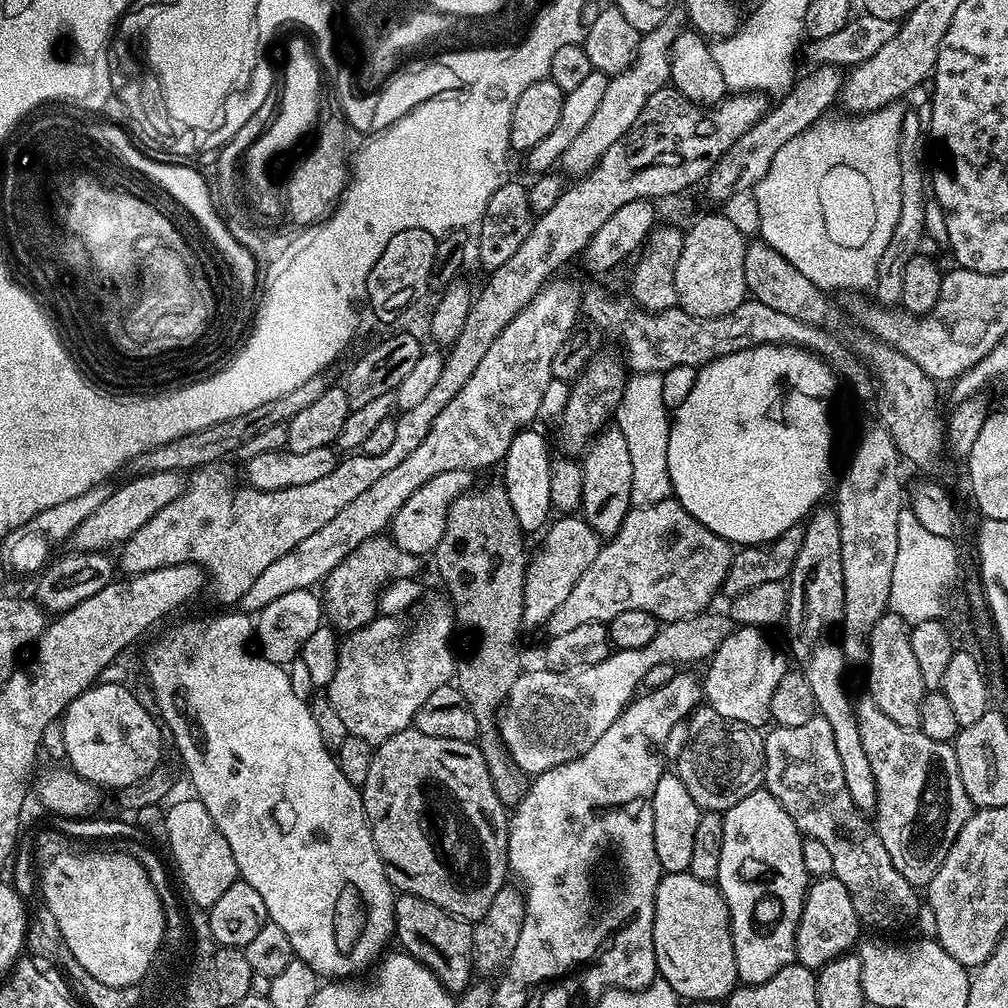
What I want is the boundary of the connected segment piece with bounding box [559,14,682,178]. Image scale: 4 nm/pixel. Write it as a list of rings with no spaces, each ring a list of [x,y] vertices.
[[[669,14],[654,29],[643,33],[638,42],[636,57],[632,59],[632,65],[626,70],[613,75],[606,86],[606,94],[602,98],[601,104],[596,109],[593,116],[590,117],[590,123],[574,138],[573,144],[562,154],[559,167],[563,175],[568,178],[579,178],[587,176],[590,170],[634,126],[638,114],[642,114],[642,106],[659,88],[665,87],[670,81],[670,46],[674,46],[674,38],[682,30],[682,24],[676,17],[676,14]]]

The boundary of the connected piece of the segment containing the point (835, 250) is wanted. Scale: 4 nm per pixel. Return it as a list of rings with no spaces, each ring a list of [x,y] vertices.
[[[872,114],[867,119],[828,119],[821,118],[798,134],[798,138],[790,138],[790,142],[774,154],[774,162],[770,162],[766,178],[756,183],[756,216],[760,219],[758,236],[765,244],[778,250],[794,270],[810,278],[814,286],[829,294],[844,291],[864,294],[867,288],[869,291],[875,285],[882,250],[886,250],[886,242],[890,242],[890,234],[894,234],[894,226],[898,222],[898,132],[895,127],[884,128],[888,124],[884,114]]]

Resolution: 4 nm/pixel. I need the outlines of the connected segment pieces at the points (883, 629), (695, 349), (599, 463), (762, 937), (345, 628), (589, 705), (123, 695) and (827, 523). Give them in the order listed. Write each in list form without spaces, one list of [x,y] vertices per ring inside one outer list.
[[[892,611],[885,612],[878,622],[874,622],[874,630],[868,639],[868,692],[867,695],[886,714],[886,718],[894,718],[898,726],[916,728],[920,723],[918,710],[922,706],[925,694],[922,682],[922,670],[918,670],[918,661],[914,659],[914,649],[910,647],[910,626]]]
[[[584,288],[582,312],[600,328],[615,328],[624,346],[625,365],[633,372],[663,374],[674,366],[692,365],[701,367],[718,357],[737,353],[740,350],[764,344],[793,344],[822,357],[831,366],[839,379],[851,381],[862,369],[861,361],[855,357],[848,360],[846,344],[836,336],[835,331],[802,323],[788,314],[779,313],[770,306],[751,298],[745,299],[730,314],[714,319],[696,319],[678,306],[660,312],[647,312],[640,308],[631,295],[608,296],[604,288]]]
[[[605,426],[592,438],[579,461],[582,470],[582,502],[579,511],[584,521],[602,538],[611,538],[622,526],[626,514],[633,507],[631,502],[631,483],[633,482],[633,463],[630,462],[626,437],[617,426]]]
[[[767,790],[746,794],[742,802],[723,813],[723,818],[722,858],[718,862],[715,883],[726,898],[732,919],[736,978],[741,985],[761,984],[766,978],[774,978],[778,970],[790,966],[796,959],[796,931],[810,883],[806,865],[802,863],[804,836],[778,799]]]
[[[387,535],[372,536],[358,550],[349,554],[322,582],[322,612],[337,633],[347,634],[366,626],[378,615],[378,601],[386,584],[393,580],[415,577],[421,561],[403,552]]]
[[[705,610],[698,613],[697,616],[687,616],[681,620],[661,623],[658,634],[654,634],[654,638],[650,638],[650,642],[646,642],[646,646],[642,646],[638,650],[613,651],[611,656],[594,666],[571,670],[543,670],[544,672],[521,671],[518,682],[514,682],[507,700],[504,701],[498,713],[500,740],[504,743],[508,757],[525,774],[535,778],[540,773],[550,770],[554,766],[562,766],[566,762],[578,758],[586,750],[590,750],[590,746],[594,746],[594,742],[598,742],[598,738],[602,738],[602,734],[606,734],[606,730],[610,730],[610,726],[614,726],[616,719],[624,712],[625,706],[632,703],[646,674],[654,666],[663,664],[692,666],[688,664],[696,664],[699,660],[707,661],[716,653],[718,646],[722,646],[722,642],[734,630],[734,621],[731,615],[724,613],[723,616],[720,612],[712,611]]]
[[[119,682],[104,683],[93,684],[81,696],[74,698],[74,702],[70,702],[64,709],[62,717],[64,752],[68,755],[67,763],[72,771],[82,778],[86,778],[101,788],[110,786],[114,788],[113,790],[121,790],[127,786],[134,786],[161,765],[162,758],[160,756],[164,734],[157,717],[149,709],[144,708],[142,703],[138,702],[128,690],[123,689]]]
[[[817,507],[805,523],[802,549],[788,579],[788,612],[784,620],[793,656],[791,659],[798,662],[798,670],[814,694],[817,713],[830,724],[848,792],[858,811],[870,814],[877,806],[877,782],[862,746],[853,699],[844,693],[842,676],[848,663],[836,637],[845,610],[841,530],[835,509],[824,507]]]

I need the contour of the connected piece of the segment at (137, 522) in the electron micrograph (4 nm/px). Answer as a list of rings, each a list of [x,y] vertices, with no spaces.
[[[155,472],[149,476],[132,476],[121,488],[113,487],[106,502],[102,502],[102,506],[98,506],[98,510],[94,510],[94,514],[90,514],[90,518],[86,518],[86,522],[82,522],[72,536],[75,551],[108,552],[112,547],[122,546],[130,537],[138,534],[138,530],[142,530],[142,526],[146,526],[146,522],[150,522],[150,518],[154,518],[162,506],[174,502],[174,498],[184,492],[185,483],[185,473]]]

